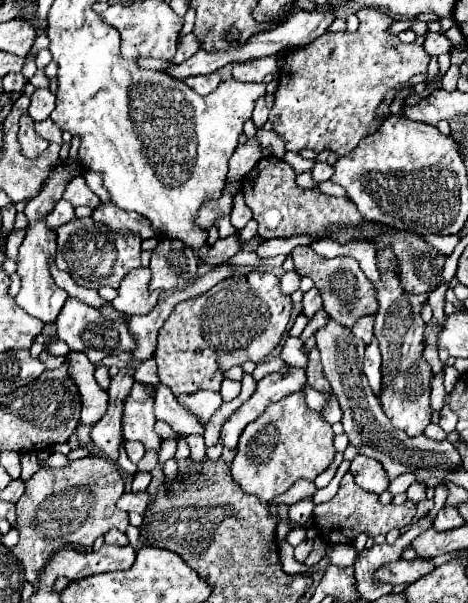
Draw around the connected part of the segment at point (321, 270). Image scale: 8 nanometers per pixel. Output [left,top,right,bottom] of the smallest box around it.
[291,247,377,329]

